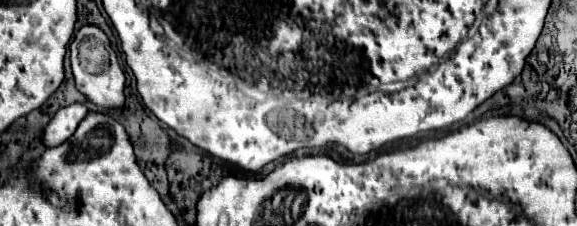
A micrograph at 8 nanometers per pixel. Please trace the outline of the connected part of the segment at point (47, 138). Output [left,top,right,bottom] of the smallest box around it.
[41,104,87,148]

